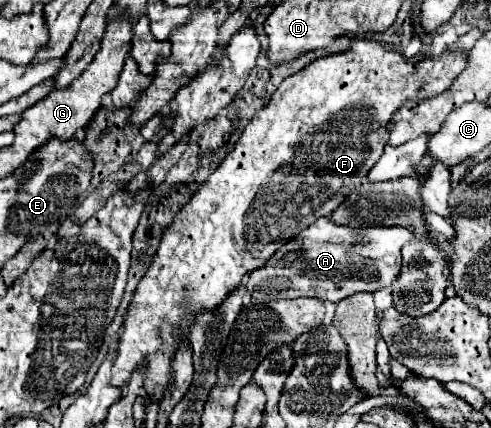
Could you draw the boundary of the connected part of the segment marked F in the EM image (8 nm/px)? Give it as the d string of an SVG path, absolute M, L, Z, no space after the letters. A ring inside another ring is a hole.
M354 37L352 43L350 43L350 49L348 51L342 51L342 53L332 53L332 55L326 55L326 57L320 57L320 59L314 59L310 65L306 65L304 69L300 69L298 73L286 77L280 87L274 91L272 99L252 117L252 121L246 125L244 133L240 135L240 139L236 141L234 149L226 155L226 159L220 163L220 167L212 173L212 177L208 177L208 181L204 181L204 185L200 185L200 189L194 193L192 201L188 201L188 205L184 205L182 213L172 221L172 225L164 231L162 235L162 243L154 255L154 261L150 265L150 269L146 271L144 279L138 283L138 289L134 293L134 299L128 307L128 317L124 321L124 333L120 335L120 345L118 345L118 357L112 365L112 383L122 387L132 371L136 371L136 365L142 361L142 357L148 357L150 361L150 367L146 369L146 379L144 379L144 387L150 395L150 399L154 399L154 387L160 385L162 391L164 387L172 381L170 379L170 359L172 359L172 353L176 351L176 345L178 345L178 333L176 329L182 329L182 321L186 319L188 323L192 321L192 315L196 309L214 309L220 301L224 301L224 297L232 291L232 287L236 287L244 273L250 273L252 269L264 265L264 261L276 251L280 249L282 243L290 241L292 237L296 237L298 233L302 233L306 227L310 227L318 217L326 217L330 215L344 199L348 193L354 191L354 187L358 187L360 183L366 181L366 175L368 171L372 169L372 165L380 159L382 155L382 149L388 141L388 135L386 135L386 125L388 121L392 119L392 113L396 109L400 109L400 105L404 105L404 101L408 99L426 99L426 97L434 97L438 93L442 93L444 89L448 89L452 85L452 81L464 71L466 67L466 61L468 61L468 53L466 51L452 51L452 49L446 49L444 53L440 53L440 57L422 57L420 61L412 61L408 57L402 55L402 51L396 49L396 45L390 45L390 43L384 43L384 41L374 41L374 39L368 39L368 37ZM432 77L442 77L442 87L436 83L432 83L430 79Z

